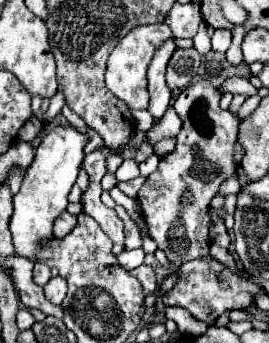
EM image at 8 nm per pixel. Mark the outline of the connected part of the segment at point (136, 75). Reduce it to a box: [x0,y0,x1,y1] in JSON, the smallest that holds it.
[106,22,172,110]

